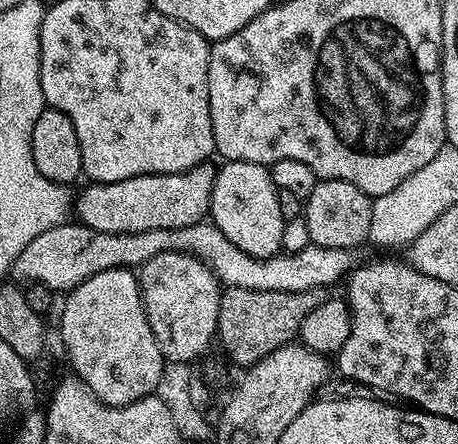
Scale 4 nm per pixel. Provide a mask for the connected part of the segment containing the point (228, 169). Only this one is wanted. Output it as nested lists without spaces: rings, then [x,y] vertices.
[[[225,161],[220,165],[211,189],[208,218],[243,253],[256,259],[270,259],[281,251],[286,222],[283,213],[279,213],[278,189],[275,181],[271,181],[268,166],[251,161]]]

